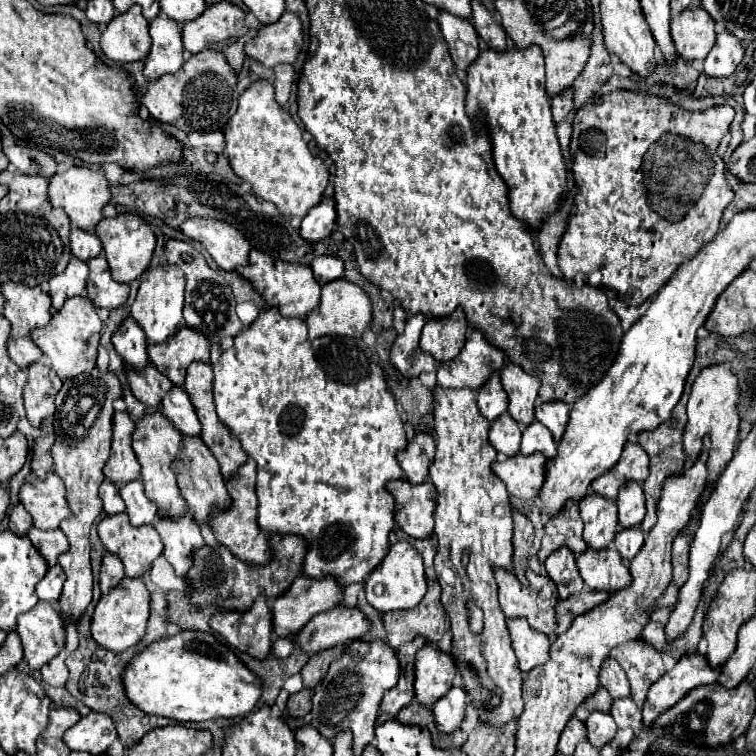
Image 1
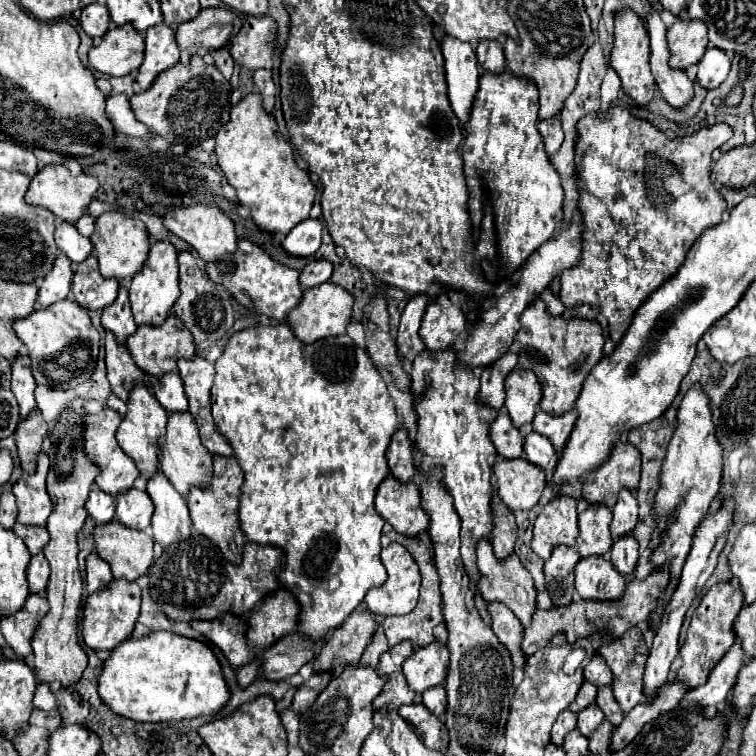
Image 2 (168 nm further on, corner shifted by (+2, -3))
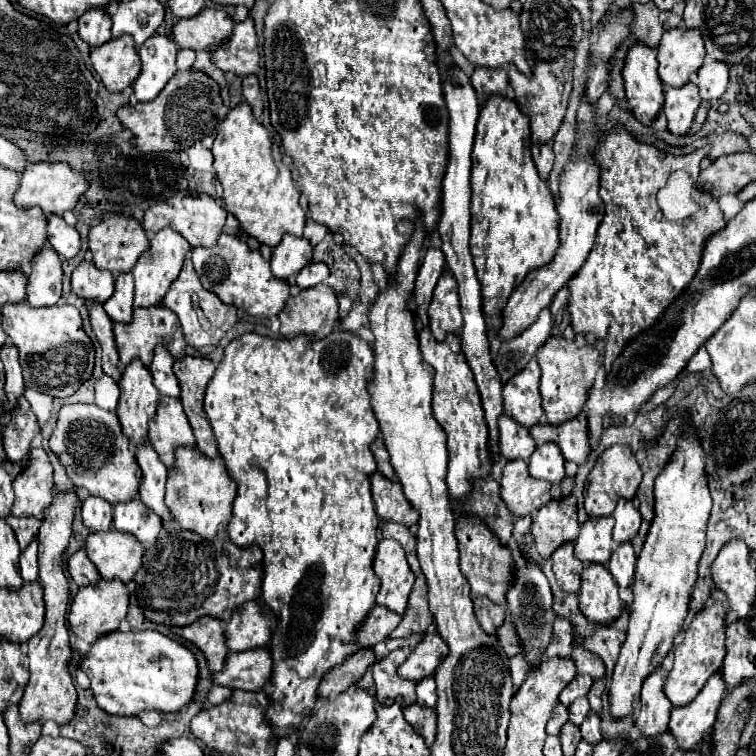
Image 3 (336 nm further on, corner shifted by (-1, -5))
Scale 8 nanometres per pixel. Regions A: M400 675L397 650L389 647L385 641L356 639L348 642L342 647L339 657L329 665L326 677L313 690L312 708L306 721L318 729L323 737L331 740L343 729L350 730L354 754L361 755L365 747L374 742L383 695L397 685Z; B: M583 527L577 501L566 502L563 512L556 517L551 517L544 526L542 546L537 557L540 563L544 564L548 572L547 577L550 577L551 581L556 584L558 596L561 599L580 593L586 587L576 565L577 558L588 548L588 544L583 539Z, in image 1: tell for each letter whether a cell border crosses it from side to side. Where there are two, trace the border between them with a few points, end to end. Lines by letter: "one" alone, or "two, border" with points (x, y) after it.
A: one
B: two, border (576, 558), (565, 546), (559, 546), (544, 563)

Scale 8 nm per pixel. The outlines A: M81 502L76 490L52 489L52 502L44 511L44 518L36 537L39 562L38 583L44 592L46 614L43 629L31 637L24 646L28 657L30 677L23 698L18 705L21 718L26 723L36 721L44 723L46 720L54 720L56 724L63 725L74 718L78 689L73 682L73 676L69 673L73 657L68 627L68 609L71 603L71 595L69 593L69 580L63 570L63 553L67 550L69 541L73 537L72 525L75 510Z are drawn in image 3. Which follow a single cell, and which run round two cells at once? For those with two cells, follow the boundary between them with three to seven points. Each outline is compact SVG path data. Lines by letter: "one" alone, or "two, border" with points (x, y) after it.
A: one

